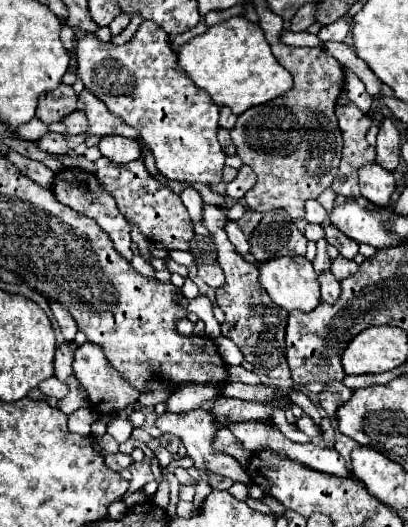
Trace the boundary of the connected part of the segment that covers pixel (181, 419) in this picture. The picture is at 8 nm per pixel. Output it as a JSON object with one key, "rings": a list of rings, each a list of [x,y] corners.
{"rings":[[[192,409],[192,411],[186,411],[186,413],[170,413],[166,411],[164,415],[160,415],[156,419],[156,427],[162,431],[162,433],[174,433],[182,439],[182,443],[186,445],[188,449],[188,455],[194,459],[194,465],[196,469],[202,473],[202,479],[208,481],[208,473],[218,473],[218,475],[224,475],[224,477],[230,477],[232,481],[240,481],[240,483],[250,483],[250,475],[246,473],[246,469],[242,469],[242,465],[226,455],[226,453],[220,453],[220,451],[214,451],[212,447],[212,441],[214,441],[214,435],[218,431],[218,425],[214,423],[214,417],[210,411],[202,411],[202,409]]]}

